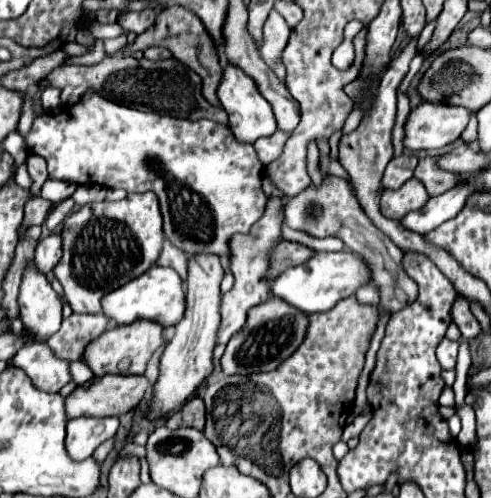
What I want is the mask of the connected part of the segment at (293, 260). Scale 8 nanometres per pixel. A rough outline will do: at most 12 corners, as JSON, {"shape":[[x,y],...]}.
{"shape":[[281,241],[271,251],[267,281],[293,265],[305,263],[313,251]]}

